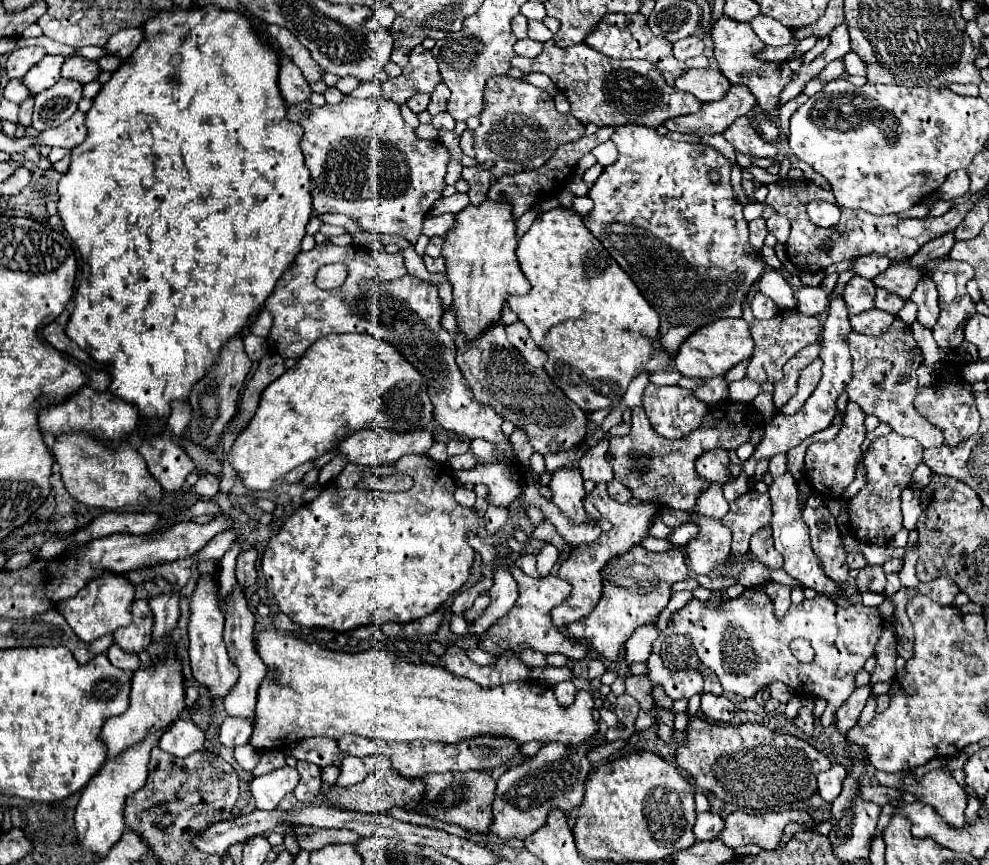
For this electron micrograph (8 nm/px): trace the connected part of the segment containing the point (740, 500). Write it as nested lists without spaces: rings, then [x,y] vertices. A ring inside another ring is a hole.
[[[755,489],[747,491],[745,495],[737,497],[731,503],[729,513],[721,519],[723,525],[727,525],[731,529],[733,535],[733,543],[731,543],[731,557],[733,563],[731,567],[735,567],[735,561],[749,551],[749,541],[751,537],[763,529],[771,525],[771,501],[767,493],[759,493]]]

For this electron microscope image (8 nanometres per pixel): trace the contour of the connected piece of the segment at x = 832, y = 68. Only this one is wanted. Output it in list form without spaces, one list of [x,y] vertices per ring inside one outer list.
[[[837,59],[837,61],[831,61],[831,63],[823,69],[823,73],[819,73],[819,79],[821,79],[823,83],[829,83],[829,81],[833,81],[833,79],[839,79],[841,75],[843,75],[843,61]]]

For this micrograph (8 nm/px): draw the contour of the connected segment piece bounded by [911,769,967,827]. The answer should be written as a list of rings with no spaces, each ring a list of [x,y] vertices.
[[[937,769],[927,773],[919,783],[913,783],[911,793],[923,803],[931,805],[951,827],[963,827],[967,795],[949,771]]]

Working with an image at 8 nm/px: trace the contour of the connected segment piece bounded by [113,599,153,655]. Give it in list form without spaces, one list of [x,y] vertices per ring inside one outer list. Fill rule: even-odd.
[[[137,599],[131,607],[133,613],[133,623],[125,629],[117,629],[113,633],[115,643],[125,651],[125,653],[135,653],[139,655],[145,651],[151,643],[151,627],[153,627],[153,611],[149,609],[149,603],[145,599]]]

